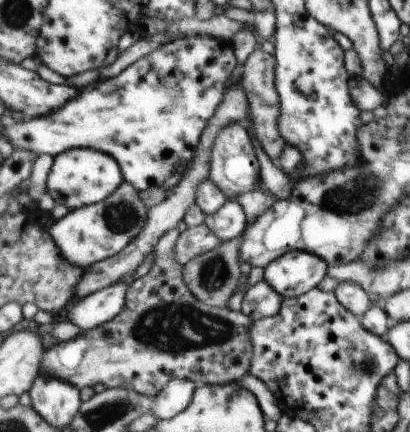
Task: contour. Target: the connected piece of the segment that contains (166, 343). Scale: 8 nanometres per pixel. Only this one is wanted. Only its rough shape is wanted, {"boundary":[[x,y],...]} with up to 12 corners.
{"boundary":[[168,231],[123,311],[39,376],[157,396],[240,382],[254,319],[183,281]]}

